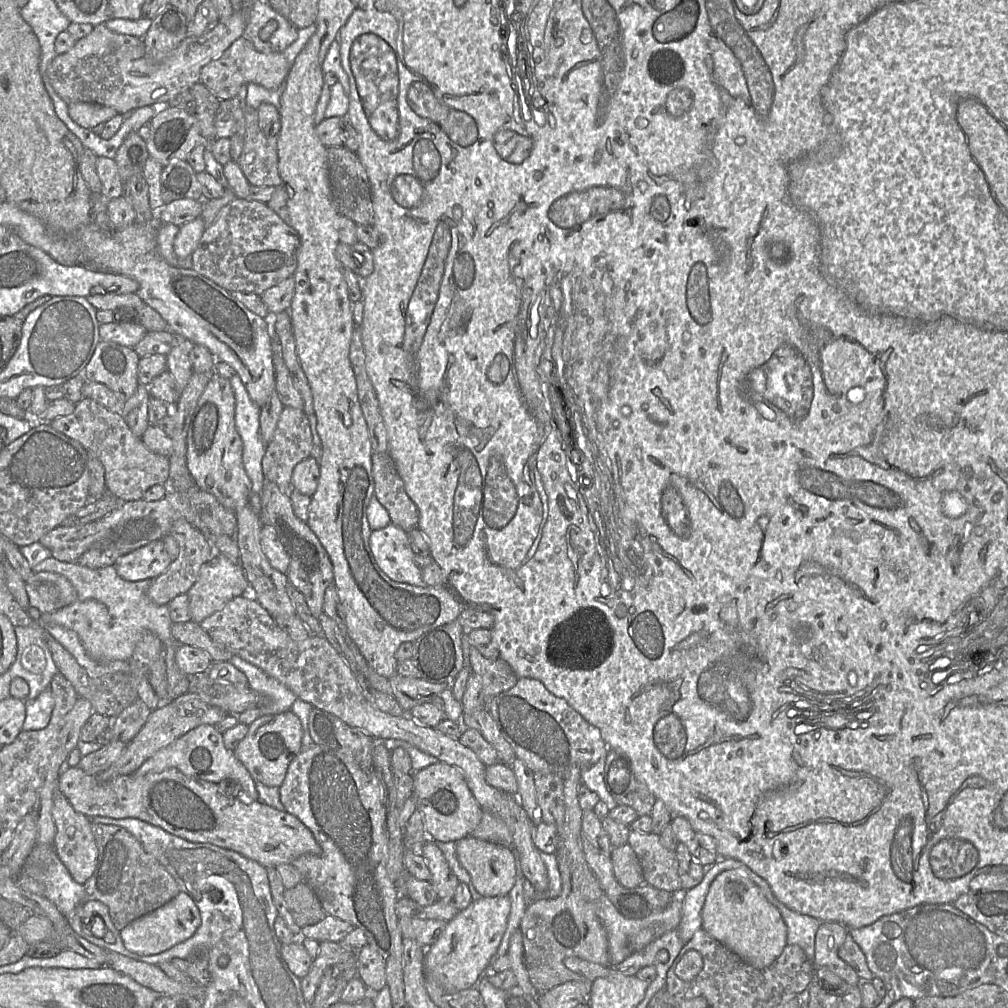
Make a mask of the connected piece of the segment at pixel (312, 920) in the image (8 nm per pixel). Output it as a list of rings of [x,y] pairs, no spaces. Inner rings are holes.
[[[304,881],[285,889],[284,899],[299,928],[316,924],[327,915],[315,892]]]

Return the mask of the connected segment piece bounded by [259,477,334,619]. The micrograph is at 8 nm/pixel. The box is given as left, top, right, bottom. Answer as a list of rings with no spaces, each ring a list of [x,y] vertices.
[[[265,479],[259,492],[259,515],[263,526],[271,526],[275,529],[279,540],[289,556],[289,566],[286,572],[289,583],[301,592],[314,617],[318,619],[323,611],[324,595],[326,589],[334,584],[332,562],[305,521],[300,520],[293,511],[292,502],[288,495],[288,489],[281,489],[275,483]]]

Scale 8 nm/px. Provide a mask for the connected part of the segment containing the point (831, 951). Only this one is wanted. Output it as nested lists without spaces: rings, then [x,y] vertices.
[[[821,922],[815,934],[814,967],[826,967],[848,985],[859,984],[855,970],[838,955],[848,928],[838,922]]]

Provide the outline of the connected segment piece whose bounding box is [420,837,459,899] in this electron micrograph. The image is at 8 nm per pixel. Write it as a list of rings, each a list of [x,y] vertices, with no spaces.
[[[428,837],[420,854],[428,865],[431,873],[430,883],[434,886],[439,899],[453,899],[459,880],[435,841]]]

